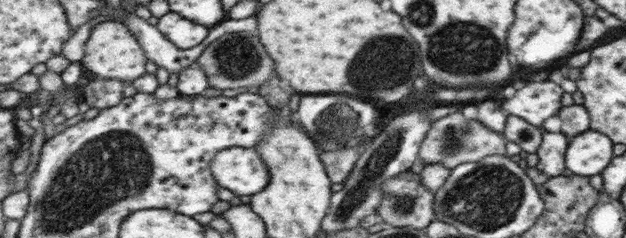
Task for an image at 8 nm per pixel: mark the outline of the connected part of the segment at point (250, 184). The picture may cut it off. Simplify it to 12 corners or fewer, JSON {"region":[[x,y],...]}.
{"region":[[252,147],[213,156],[213,179],[237,196],[269,183]]}

